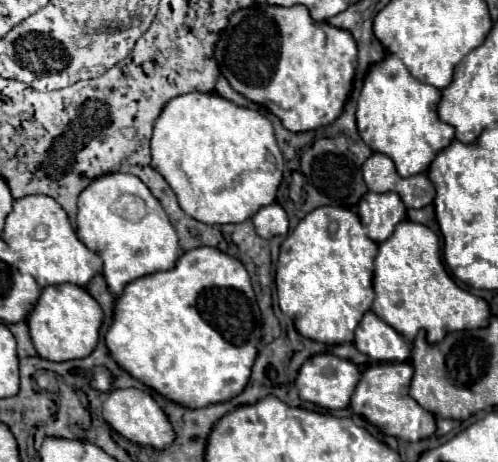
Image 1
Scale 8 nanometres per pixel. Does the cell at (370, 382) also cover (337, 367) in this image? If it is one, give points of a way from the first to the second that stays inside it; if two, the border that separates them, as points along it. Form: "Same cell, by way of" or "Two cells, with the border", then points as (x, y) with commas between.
Two cells, with the border (349, 407), (352, 394), (354, 393), (357, 383), (360, 381), (361, 378), (362, 368)

